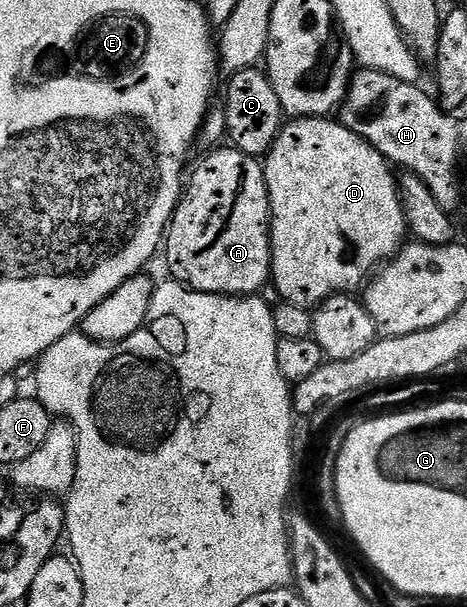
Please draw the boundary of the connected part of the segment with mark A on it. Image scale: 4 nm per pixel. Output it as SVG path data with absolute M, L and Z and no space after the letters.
M222 145L206 153L198 163L194 172L189 172L184 183L184 194L178 200L174 215L164 236L164 255L166 251L166 267L170 270L169 278L191 287L194 291L203 291L209 295L236 295L239 297L254 297L262 288L271 282L270 277L270 198L266 188L266 173L263 164L255 156L238 151L232 145Z

